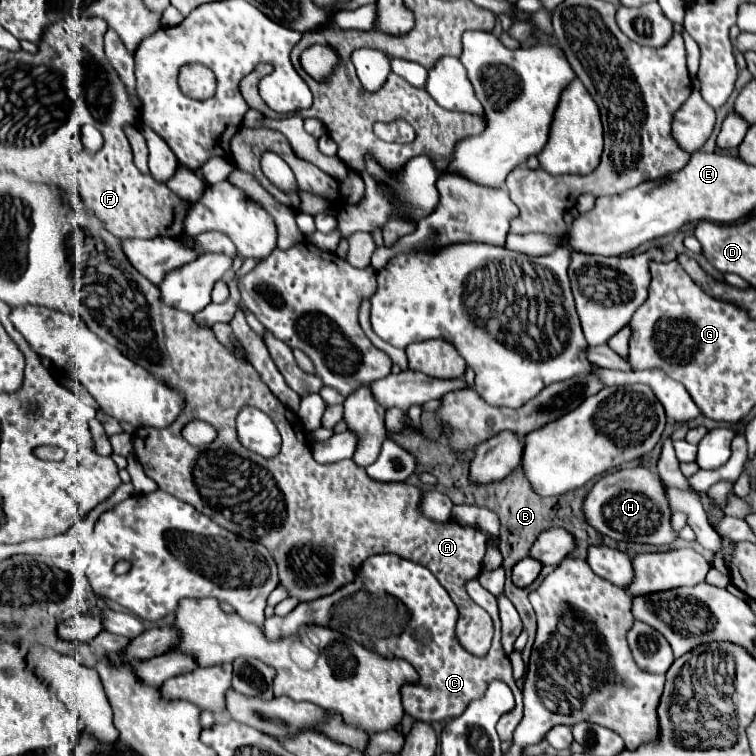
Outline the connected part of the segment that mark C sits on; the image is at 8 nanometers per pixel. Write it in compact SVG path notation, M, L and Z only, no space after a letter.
M373 555L361 565L355 579L357 585L349 583L343 589L337 589L337 593L321 597L319 601L299 603L285 617L269 617L263 625L265 637L269 641L279 641L299 635L301 625L321 625L335 629L345 637L351 637L353 641L357 641L365 649L373 649L373 653L379 653L381 657L409 661L419 673L419 683L401 687L403 707L405 713L409 713L413 719L425 723L459 717L471 701L483 697L487 685L493 679L499 679L511 687L515 695L515 707L499 719L497 731L501 741L513 741L513 731L523 719L523 697L511 675L509 657L503 653L501 647L501 619L497 597L483 589L477 578L466 583L471 599L483 607L495 623L491 651L487 651L487 655L483 657L475 657L467 653L455 637L455 603L435 579L435 575L431 575L425 567L395 555Z

